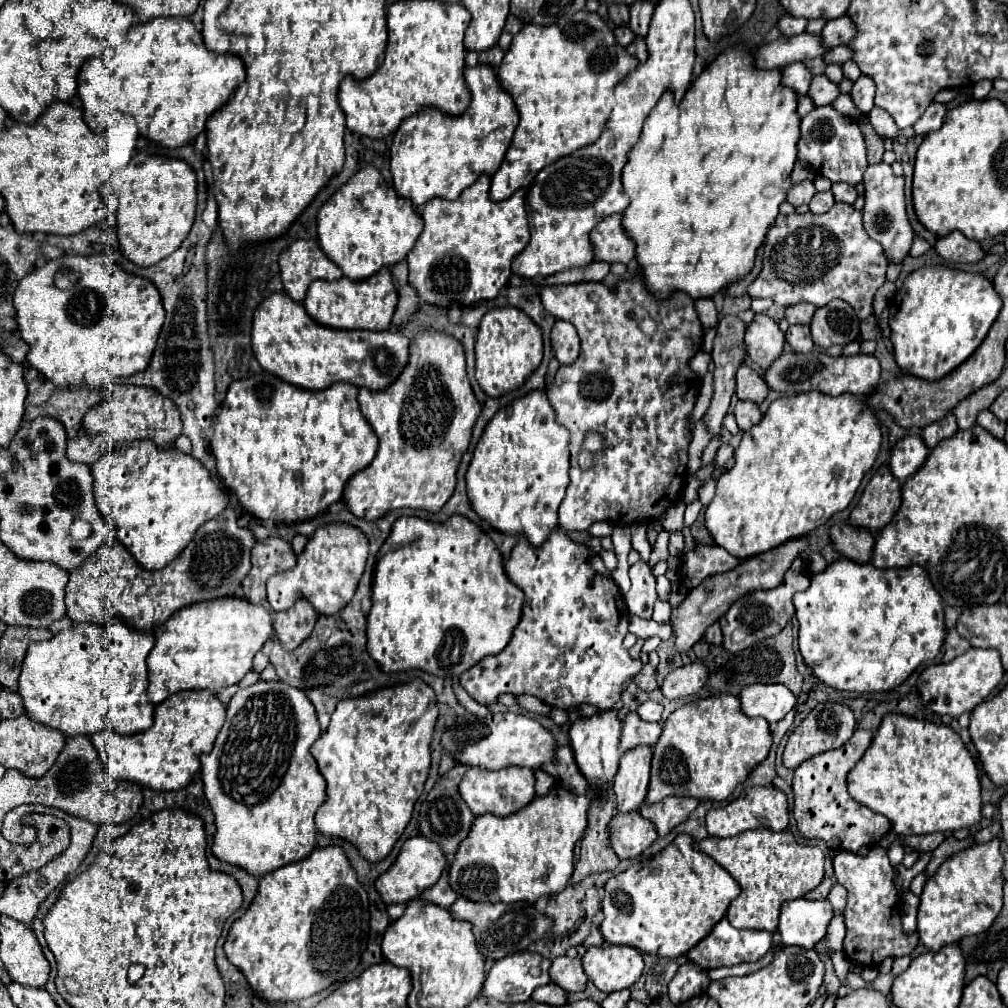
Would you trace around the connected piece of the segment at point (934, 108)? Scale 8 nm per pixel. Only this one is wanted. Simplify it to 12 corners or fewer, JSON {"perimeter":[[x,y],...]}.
{"perimeter":[[932,102],[912,126],[916,136],[926,136],[942,126],[946,106]]}

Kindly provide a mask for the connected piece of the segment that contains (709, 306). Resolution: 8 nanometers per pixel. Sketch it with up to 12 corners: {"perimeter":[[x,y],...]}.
{"perimeter":[[710,298],[696,300],[702,326],[714,328],[718,322],[716,306]]}

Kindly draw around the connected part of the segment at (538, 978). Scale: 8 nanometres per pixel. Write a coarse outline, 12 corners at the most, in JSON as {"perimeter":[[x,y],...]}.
{"perimeter":[[518,952],[494,962],[484,994],[526,1002],[550,982],[550,960]]}

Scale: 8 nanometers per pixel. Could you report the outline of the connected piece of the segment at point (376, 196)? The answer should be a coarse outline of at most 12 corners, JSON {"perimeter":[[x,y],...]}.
{"perimeter":[[372,166],[318,212],[354,282],[402,262],[424,222]]}

